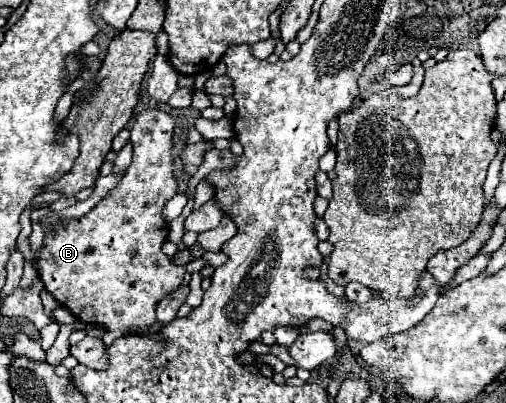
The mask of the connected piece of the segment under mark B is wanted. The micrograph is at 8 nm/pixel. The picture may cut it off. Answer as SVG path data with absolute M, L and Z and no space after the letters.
M142 110L130 126L130 144L134 150L132 164L116 188L112 188L88 214L82 218L66 218L62 228L54 228L48 234L46 220L40 220L40 226L44 228L44 244L34 256L38 278L44 284L44 290L84 324L100 324L110 332L120 330L128 334L154 336L154 332L148 332L148 328L156 324L158 302L184 282L186 266L176 266L172 258L162 252L162 244L168 238L168 222L162 216L162 208L178 192L172 158L174 126L174 118L168 112Z

